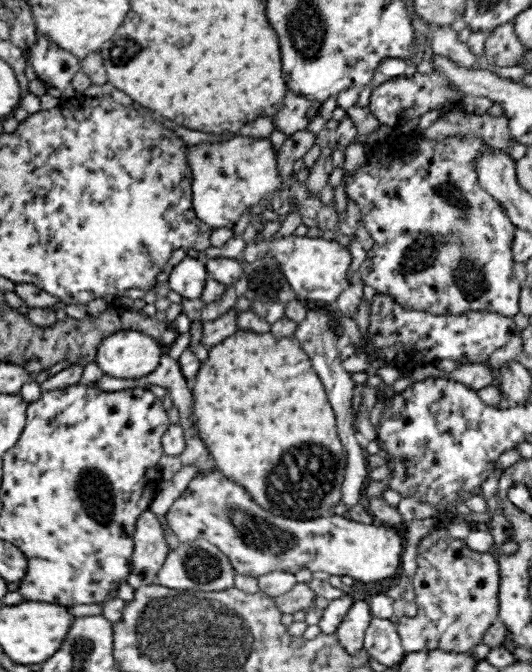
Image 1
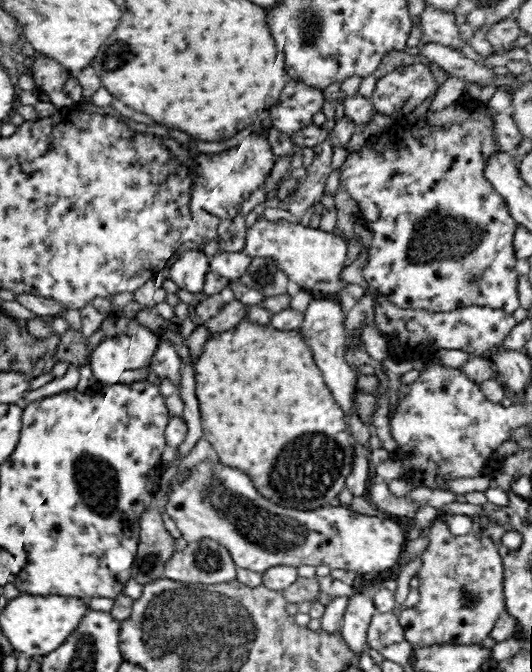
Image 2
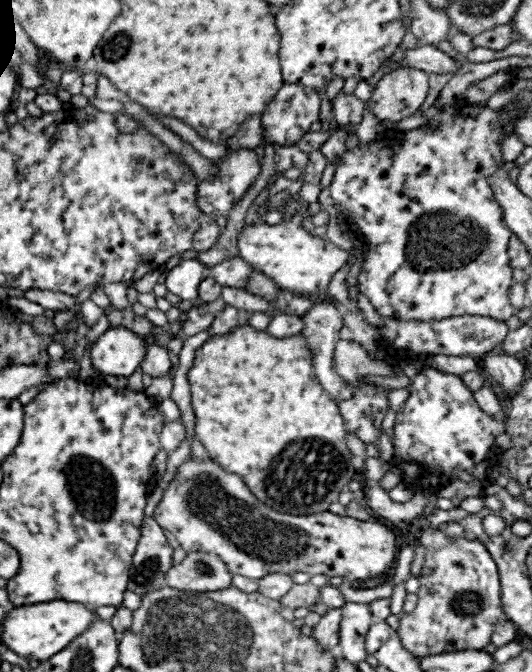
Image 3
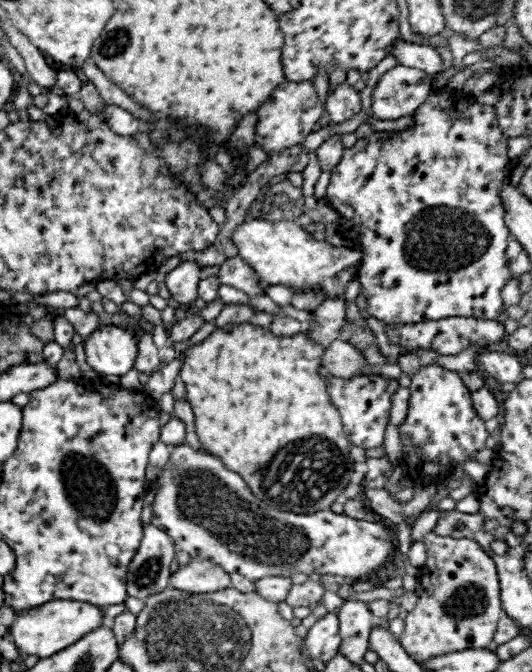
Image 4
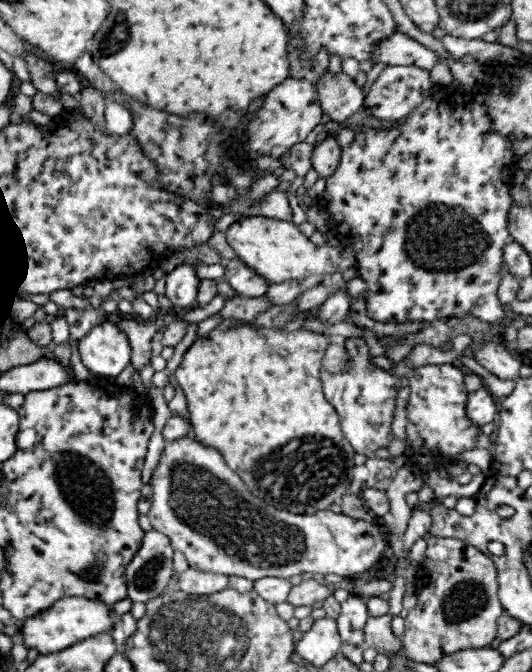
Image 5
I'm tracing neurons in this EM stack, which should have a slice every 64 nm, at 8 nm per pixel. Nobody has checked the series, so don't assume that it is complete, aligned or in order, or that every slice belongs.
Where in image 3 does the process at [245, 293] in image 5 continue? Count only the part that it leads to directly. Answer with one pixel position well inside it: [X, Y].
[234, 273]

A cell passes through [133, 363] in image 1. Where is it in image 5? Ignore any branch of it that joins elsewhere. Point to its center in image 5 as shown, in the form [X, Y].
[104, 351]

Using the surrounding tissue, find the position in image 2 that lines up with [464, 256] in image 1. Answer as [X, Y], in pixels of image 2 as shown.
[467, 249]

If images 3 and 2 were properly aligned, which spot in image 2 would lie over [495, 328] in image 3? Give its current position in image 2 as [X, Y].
[498, 321]

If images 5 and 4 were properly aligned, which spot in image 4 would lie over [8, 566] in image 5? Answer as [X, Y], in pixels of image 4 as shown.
[8, 566]

